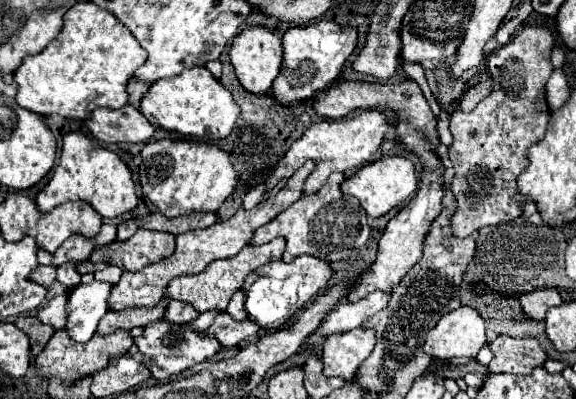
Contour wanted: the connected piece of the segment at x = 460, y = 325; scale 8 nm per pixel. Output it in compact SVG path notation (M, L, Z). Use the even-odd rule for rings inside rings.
M459 307L437 321L429 331L423 351L435 359L475 357L487 345L485 321L471 307Z

